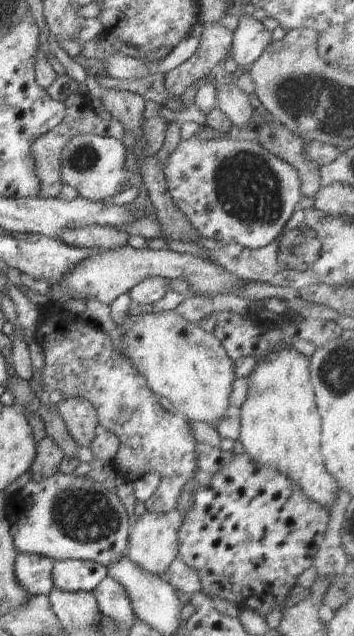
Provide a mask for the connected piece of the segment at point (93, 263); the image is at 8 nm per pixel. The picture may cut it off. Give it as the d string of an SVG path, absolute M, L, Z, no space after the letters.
M124 245L119 248L91 250L90 255L82 263L78 263L74 269L70 269L70 273L66 273L66 277L62 277L61 284L68 289L70 295L91 297L100 303L111 305L122 293L128 293L132 287L152 276L184 279L194 296L210 299L218 295L238 296L240 287L244 283L250 283L228 273L222 266L194 254L175 252L168 247L154 250Z

